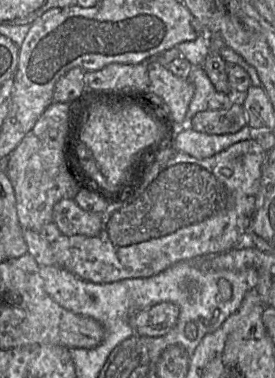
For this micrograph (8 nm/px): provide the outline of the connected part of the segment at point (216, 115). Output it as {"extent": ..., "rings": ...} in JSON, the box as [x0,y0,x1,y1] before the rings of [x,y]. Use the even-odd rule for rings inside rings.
{"extent":[191,103,247,134],"rings":[[[234,103],[229,109],[205,110],[191,119],[193,130],[206,134],[232,134],[247,125],[247,115],[241,103]]]}

